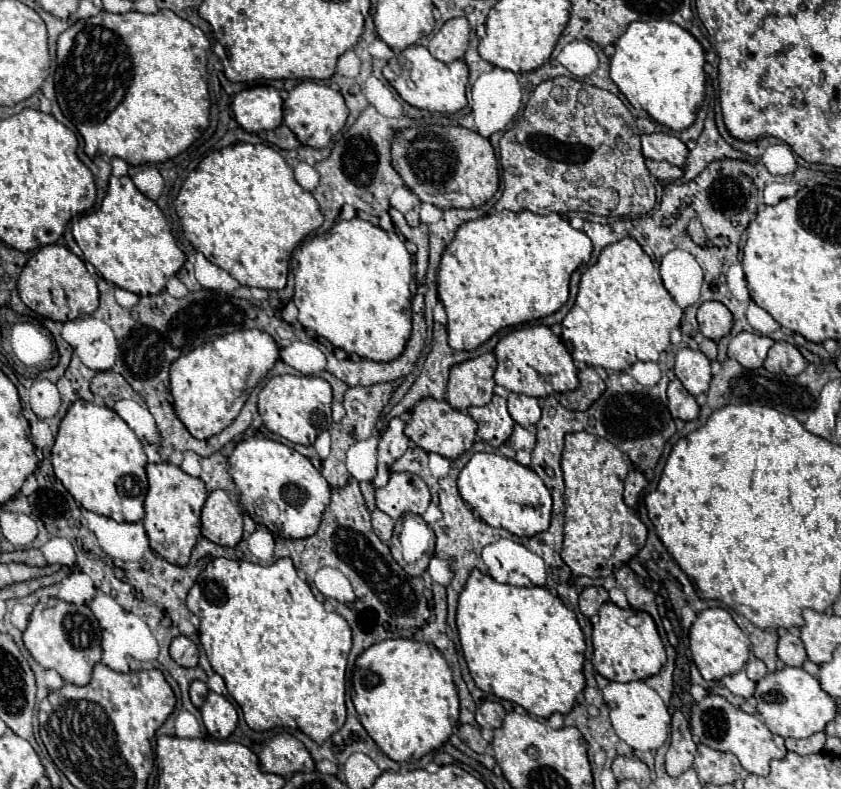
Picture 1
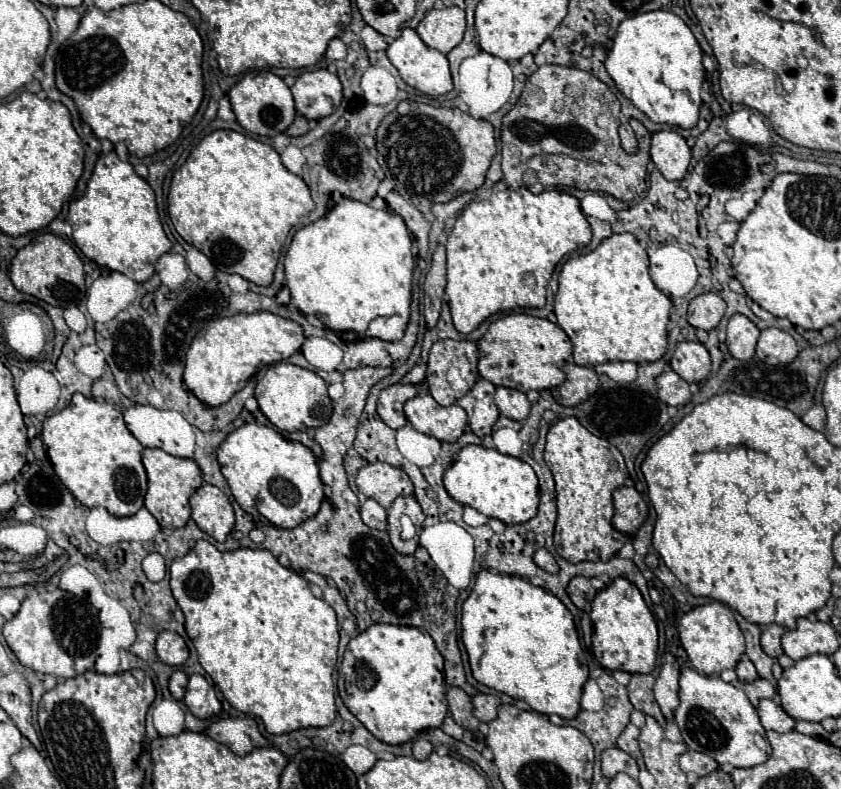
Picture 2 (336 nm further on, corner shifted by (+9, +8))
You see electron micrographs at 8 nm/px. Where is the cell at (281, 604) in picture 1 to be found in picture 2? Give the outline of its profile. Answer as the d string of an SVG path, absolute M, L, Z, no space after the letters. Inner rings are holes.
M201 539L187 555L173 559L169 575L173 597L185 615L185 631L199 653L199 663L237 711L261 717L267 733L273 735L333 723L335 687L331 675L337 663L339 625L331 605L313 597L297 571L283 567L265 549L221 553Z

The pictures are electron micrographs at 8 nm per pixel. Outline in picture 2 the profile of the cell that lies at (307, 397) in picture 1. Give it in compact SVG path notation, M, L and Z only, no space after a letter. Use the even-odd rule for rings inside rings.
M277 363L269 367L267 373L257 383L255 399L259 401L259 409L263 411L263 415L279 431L289 431L289 433L305 431L309 427L321 427L329 421L333 413L325 381L317 373L297 367L293 363Z

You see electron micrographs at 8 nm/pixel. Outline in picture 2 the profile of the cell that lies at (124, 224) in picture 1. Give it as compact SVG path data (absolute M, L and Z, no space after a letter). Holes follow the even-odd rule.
M115 151L99 155L85 195L69 203L67 223L73 229L75 245L87 259L125 273L137 283L151 279L157 257L171 249L171 241L159 221L151 185L133 171L131 163L121 161Z

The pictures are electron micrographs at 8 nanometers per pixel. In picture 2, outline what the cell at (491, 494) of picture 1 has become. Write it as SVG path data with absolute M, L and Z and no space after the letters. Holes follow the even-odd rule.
M465 445L443 475L447 493L461 505L469 505L487 517L495 517L507 525L525 523L537 515L539 483L537 475L523 459L503 455L483 445Z

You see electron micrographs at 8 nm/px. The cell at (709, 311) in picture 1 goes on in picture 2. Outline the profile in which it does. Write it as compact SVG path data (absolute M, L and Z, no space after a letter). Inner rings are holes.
M703 293L691 299L687 321L697 329L711 331L719 325L723 313L725 313L725 301L717 293Z

